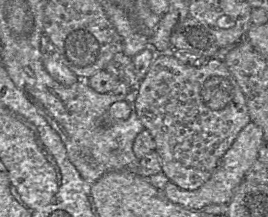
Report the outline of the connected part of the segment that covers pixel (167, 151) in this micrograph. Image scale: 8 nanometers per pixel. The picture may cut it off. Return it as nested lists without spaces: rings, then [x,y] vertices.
[[[172,50],[156,54],[153,58],[146,75],[139,82],[135,108],[142,124],[155,141],[162,172],[184,190],[196,190],[211,177],[239,132],[251,121],[245,96],[224,60],[215,56],[202,66],[187,65],[177,60]]]

